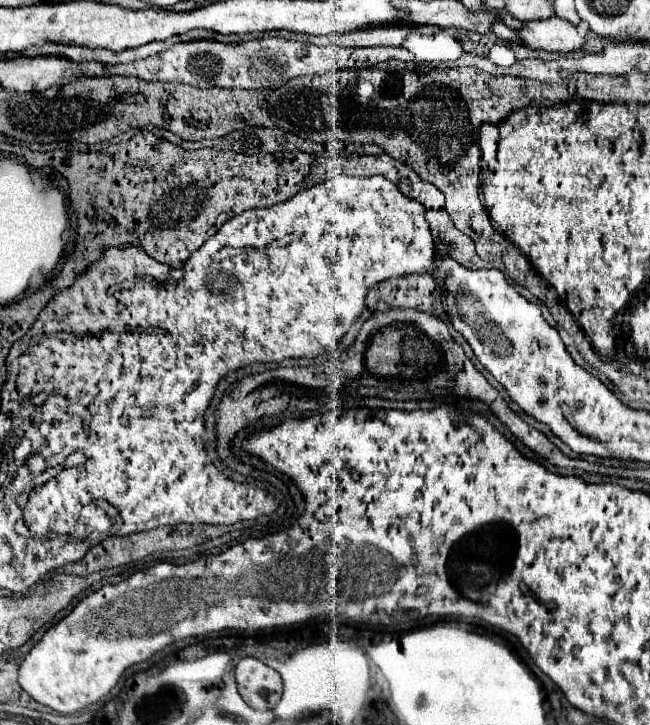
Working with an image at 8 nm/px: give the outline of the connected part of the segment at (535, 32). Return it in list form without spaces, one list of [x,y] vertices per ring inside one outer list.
[[[552,17],[546,21],[524,21],[524,25],[516,29],[516,33],[528,49],[570,53],[584,43],[584,35],[572,23],[560,17]]]

